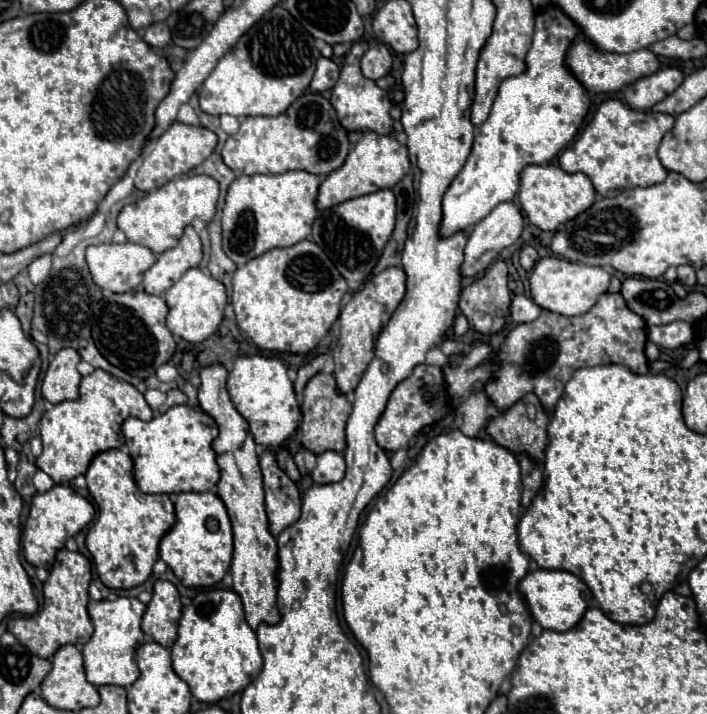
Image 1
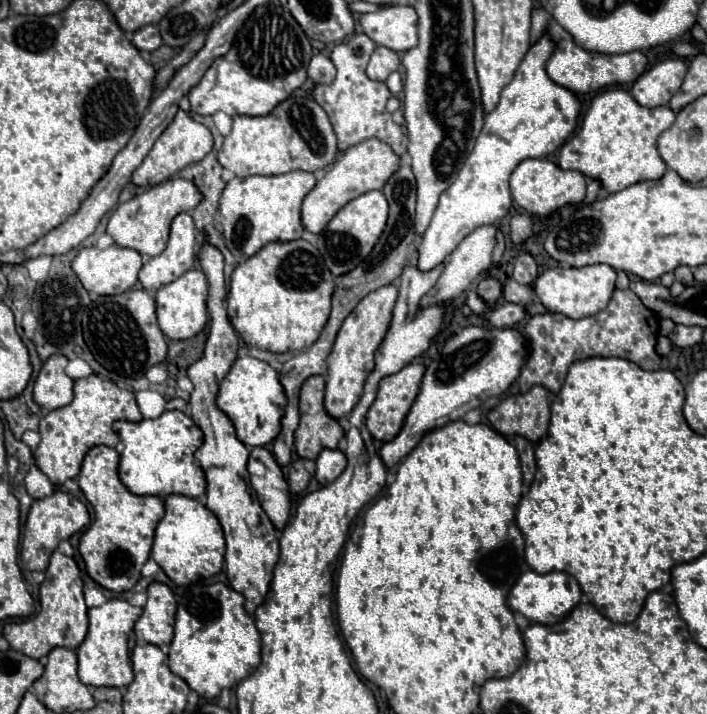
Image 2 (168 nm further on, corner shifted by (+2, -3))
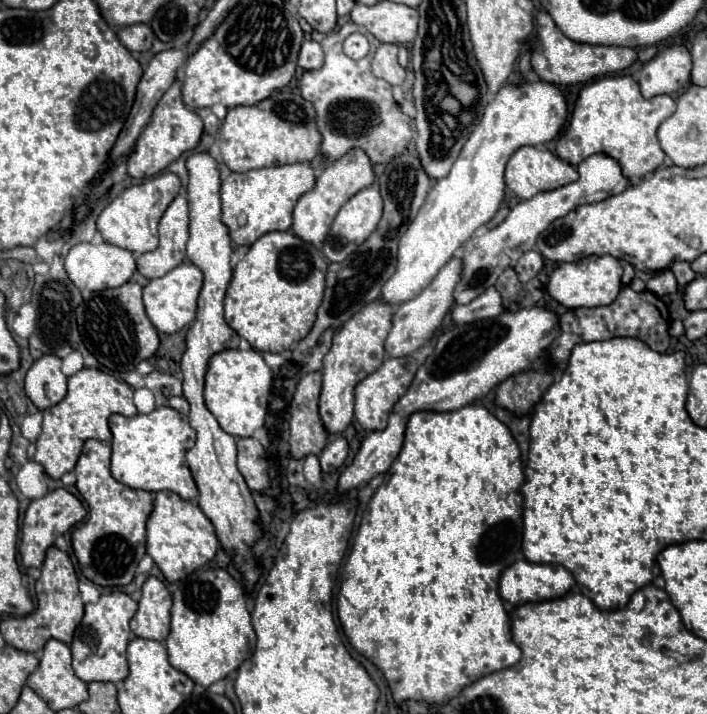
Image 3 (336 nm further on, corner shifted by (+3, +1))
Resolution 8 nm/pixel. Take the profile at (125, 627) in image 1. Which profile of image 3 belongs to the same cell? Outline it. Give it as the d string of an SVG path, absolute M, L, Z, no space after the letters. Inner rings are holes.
M99 591L99 602L95 604L85 604L85 616L83 620L79 622L77 630L75 630L75 636L73 636L73 644L71 644L71 652L73 652L73 670L75 670L75 676L79 676L83 682L121 682L127 678L127 656L125 656L125 650L127 650L127 642L129 642L129 634L131 634L131 628L129 628L129 620L133 618L133 614L137 612L137 602L133 602L125 592L111 592L111 594L103 594L100 598Z

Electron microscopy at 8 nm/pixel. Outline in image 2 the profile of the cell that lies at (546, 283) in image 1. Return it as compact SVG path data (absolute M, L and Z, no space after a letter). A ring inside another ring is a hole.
M594 264L594 266L584 266L584 268L560 268L560 266L550 268L542 272L534 280L532 286L540 302L550 312L560 312L568 318L584 318L584 316L592 316L606 308L614 292L614 282L616 282L616 272L610 266Z

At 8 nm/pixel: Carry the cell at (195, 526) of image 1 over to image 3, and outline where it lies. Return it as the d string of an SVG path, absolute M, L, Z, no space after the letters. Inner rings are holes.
M157 492L153 502L153 512L147 520L147 554L155 560L165 580L175 582L203 564L207 564L219 548L219 540L215 536L215 528L211 520L189 500L183 500L175 492Z

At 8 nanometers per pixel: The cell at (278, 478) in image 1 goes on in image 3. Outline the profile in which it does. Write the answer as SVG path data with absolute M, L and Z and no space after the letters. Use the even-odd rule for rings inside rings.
M255 438L237 440L237 468L243 474L249 490L263 492L269 488L269 462L265 458L265 448Z

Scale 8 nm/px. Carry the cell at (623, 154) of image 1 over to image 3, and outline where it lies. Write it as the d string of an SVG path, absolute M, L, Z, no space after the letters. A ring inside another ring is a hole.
M629 74L599 78L581 88L569 126L557 142L557 154L565 162L577 166L587 156L605 152L621 162L623 174L627 178L643 178L657 170L665 160L665 152L657 140L657 128L673 112L675 100L671 96L659 94L649 100L643 98L639 84Z

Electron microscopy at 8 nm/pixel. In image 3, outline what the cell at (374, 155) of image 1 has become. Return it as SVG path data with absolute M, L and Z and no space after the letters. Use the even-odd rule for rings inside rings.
M351 150L347 152L341 160L331 162L325 166L323 174L319 176L317 184L313 190L309 190L307 194L303 194L293 210L293 232L295 236L299 236L301 240L307 240L309 244L315 244L315 248L323 248L323 240L331 228L333 218L337 216L339 208L359 190L371 186L375 180L373 174L373 166L369 156L363 150Z

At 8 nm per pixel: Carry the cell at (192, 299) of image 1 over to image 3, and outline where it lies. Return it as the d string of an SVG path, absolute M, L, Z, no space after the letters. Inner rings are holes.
M183 262L165 276L149 280L149 284L143 288L143 304L149 320L153 322L159 333L177 333L195 320L201 284L203 284L203 272L191 262Z

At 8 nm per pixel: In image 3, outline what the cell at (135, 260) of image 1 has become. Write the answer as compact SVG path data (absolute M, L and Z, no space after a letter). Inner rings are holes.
M87 242L75 244L65 258L65 272L67 272L69 280L79 290L91 290L91 292L117 288L117 286L125 284L133 276L135 268L137 268L135 258L129 250L123 250L123 248L107 244L107 242L103 242L99 246L93 246L93 244L87 244Z

